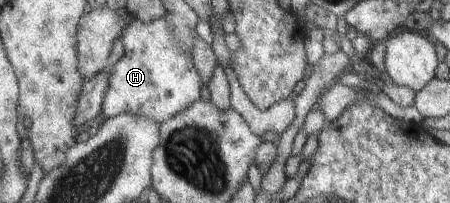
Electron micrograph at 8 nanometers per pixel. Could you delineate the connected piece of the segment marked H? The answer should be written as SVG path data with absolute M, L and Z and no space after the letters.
M164 18L144 25L136 19L121 35L124 55L115 64L108 66L109 86L104 94L102 111L107 118L121 113L133 113L150 118L159 125L179 111L201 100L200 94L205 79L201 79L194 67L192 54L183 54L167 28Z

